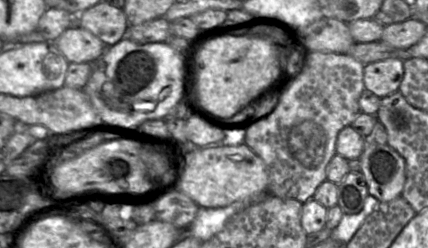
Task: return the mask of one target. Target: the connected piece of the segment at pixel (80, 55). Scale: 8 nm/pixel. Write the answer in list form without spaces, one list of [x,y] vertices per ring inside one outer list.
[[[78,24],[66,29],[55,41],[55,46],[69,63],[91,63],[107,48],[102,40]]]

